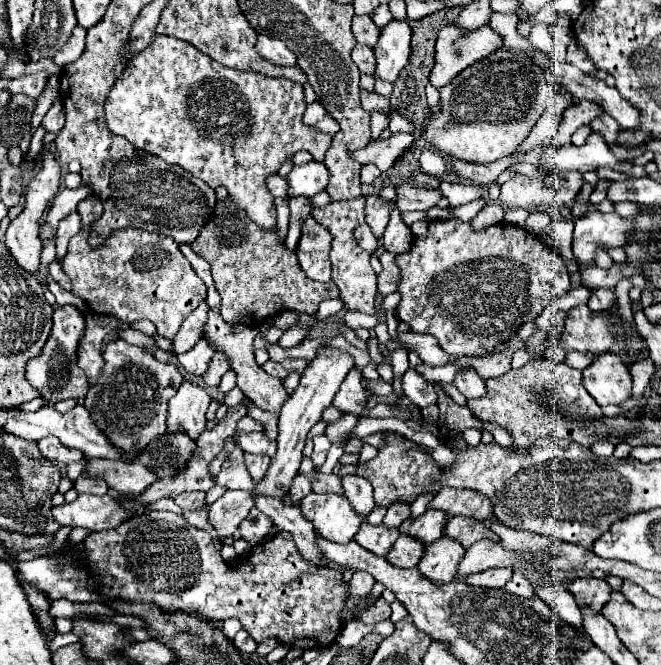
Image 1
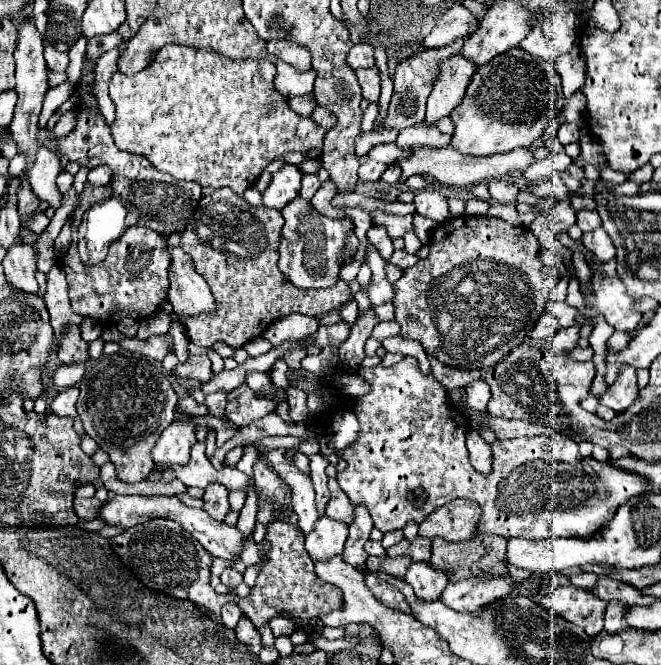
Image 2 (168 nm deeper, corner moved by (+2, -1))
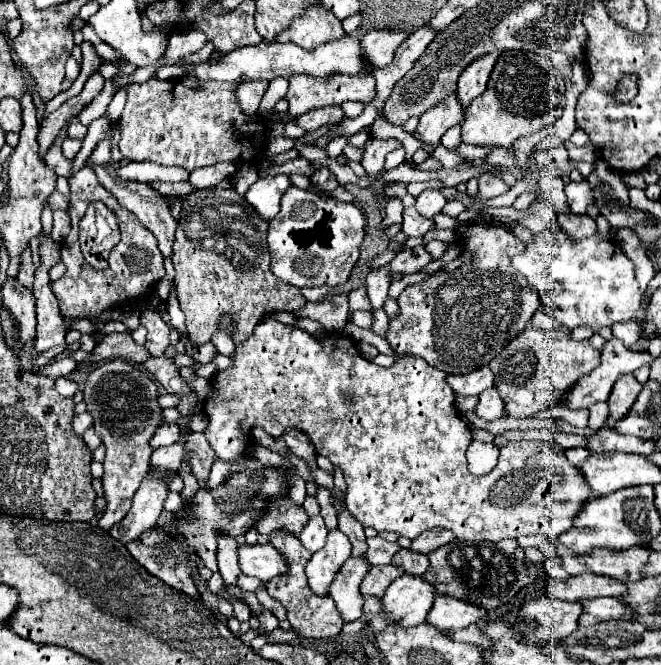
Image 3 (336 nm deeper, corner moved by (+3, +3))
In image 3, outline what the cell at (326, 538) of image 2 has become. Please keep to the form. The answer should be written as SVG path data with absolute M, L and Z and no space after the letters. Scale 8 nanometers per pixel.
M340 530L328 534L328 544L316 552L316 556L310 558L306 566L308 586L314 594L326 596L330 592L330 584L336 578L336 572L342 568L342 564L350 558L350 542L346 534Z

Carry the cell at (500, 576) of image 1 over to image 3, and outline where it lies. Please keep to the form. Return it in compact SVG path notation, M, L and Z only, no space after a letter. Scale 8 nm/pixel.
M438 596L426 616L426 624L448 634L450 630L460 630L480 622L484 614L486 612L474 604L464 604L462 600L452 600L450 596Z

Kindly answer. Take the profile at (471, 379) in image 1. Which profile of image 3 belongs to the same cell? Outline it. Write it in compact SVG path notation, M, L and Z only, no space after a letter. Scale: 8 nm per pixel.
M490 388L488 392L482 392L480 396L480 402L476 406L476 414L484 420L498 420L504 416L504 402L498 394L496 388Z

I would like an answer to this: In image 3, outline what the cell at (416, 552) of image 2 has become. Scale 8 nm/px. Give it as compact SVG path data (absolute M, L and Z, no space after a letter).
M400 550L394 560L392 560L394 566L400 566L404 568L406 574L412 574L412 576L424 576L424 572L428 570L428 558L424 554L416 554L412 550Z

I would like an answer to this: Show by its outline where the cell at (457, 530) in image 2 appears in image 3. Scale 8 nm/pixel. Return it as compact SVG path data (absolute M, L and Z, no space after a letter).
M436 528L436 530L422 532L418 538L414 538L414 540L412 540L410 550L420 552L420 554L428 554L428 552L432 552L434 548L440 548L440 546L444 546L444 544L452 542L452 540L454 540L452 532L442 530L442 528Z

